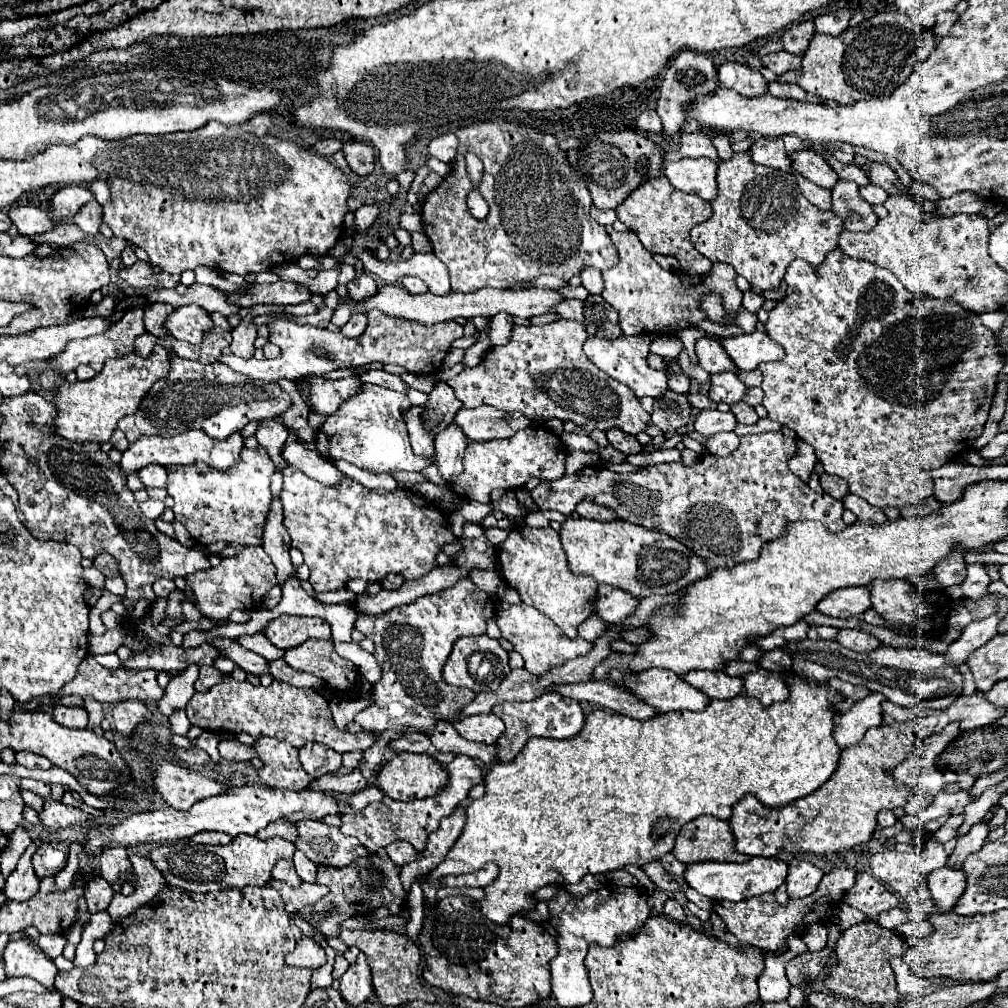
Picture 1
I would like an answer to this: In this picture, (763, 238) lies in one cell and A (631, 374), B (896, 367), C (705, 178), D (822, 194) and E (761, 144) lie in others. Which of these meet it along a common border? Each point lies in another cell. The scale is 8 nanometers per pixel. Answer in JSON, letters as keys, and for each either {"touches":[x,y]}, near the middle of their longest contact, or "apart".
{"A":"apart","B":{"touches":[807,261]},"C":{"touches":[716,182]},"D":{"touches":[807,197]},"E":{"touches":[767,166]}}

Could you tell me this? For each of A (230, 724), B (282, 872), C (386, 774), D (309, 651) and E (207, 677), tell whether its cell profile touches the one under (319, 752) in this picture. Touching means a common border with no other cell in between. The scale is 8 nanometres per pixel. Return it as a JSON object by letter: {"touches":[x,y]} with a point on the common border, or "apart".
{"A":{"touches":[323,744]},"B":"apart","C":"apart","D":"apart","E":"apart"}

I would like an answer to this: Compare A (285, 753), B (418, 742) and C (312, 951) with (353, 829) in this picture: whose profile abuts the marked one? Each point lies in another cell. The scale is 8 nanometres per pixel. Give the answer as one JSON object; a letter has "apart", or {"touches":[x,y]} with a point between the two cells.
{"A":"apart","B":{"touches":[452,760]},"C":"apart"}

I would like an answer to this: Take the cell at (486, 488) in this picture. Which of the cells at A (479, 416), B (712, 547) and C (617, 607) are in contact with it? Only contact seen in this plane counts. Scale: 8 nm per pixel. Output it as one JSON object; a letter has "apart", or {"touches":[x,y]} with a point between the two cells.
{"A":{"touches":[501,438]},"B":{"touches":[553,480]},"C":"apart"}

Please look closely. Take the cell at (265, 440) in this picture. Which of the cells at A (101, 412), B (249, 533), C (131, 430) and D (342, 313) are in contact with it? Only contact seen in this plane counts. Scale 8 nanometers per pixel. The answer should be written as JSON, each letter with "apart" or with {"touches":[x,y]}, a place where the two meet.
{"A":"apart","B":{"touches":[269,455]},"C":{"touches":[266,418]},"D":"apart"}

